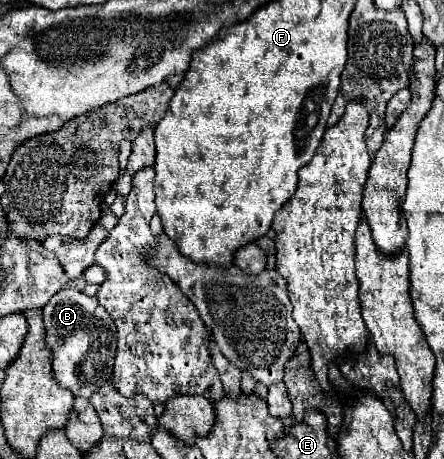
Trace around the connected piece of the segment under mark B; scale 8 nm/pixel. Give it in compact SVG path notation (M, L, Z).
M72 288L60 290L44 306L44 326L46 348L52 354L52 372L62 388L70 390L74 396L90 398L94 390L100 390L100 386L112 378L118 332L114 320L96 298Z

